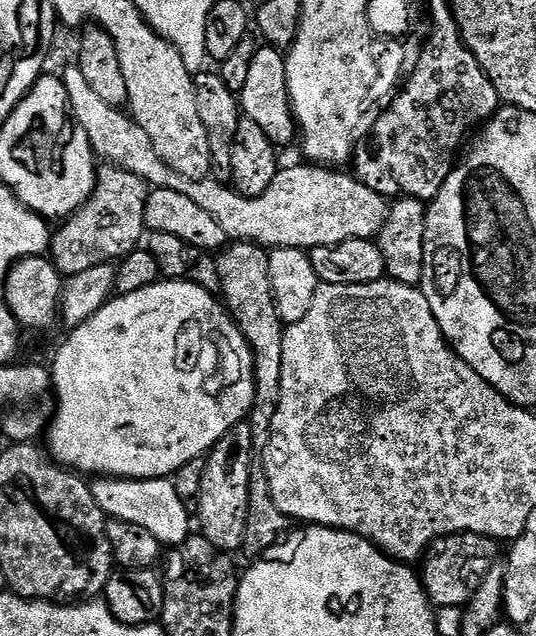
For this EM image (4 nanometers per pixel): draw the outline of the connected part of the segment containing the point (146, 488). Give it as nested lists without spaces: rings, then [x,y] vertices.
[[[96,477],[90,483],[93,500],[103,509],[108,519],[116,518],[137,524],[153,532],[157,540],[167,548],[178,548],[192,537],[193,518],[181,504],[177,488],[171,478],[105,478]]]

